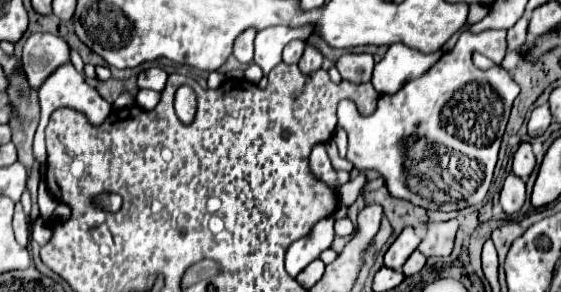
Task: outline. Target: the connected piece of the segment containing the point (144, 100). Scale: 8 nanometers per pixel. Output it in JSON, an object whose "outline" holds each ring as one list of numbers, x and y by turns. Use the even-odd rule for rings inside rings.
{"outline":[[142,89,142,91,138,91,138,95,136,95,136,103,138,103,142,109,154,109,156,103,158,103,158,93,156,93,156,91,148,91,148,89]]}

